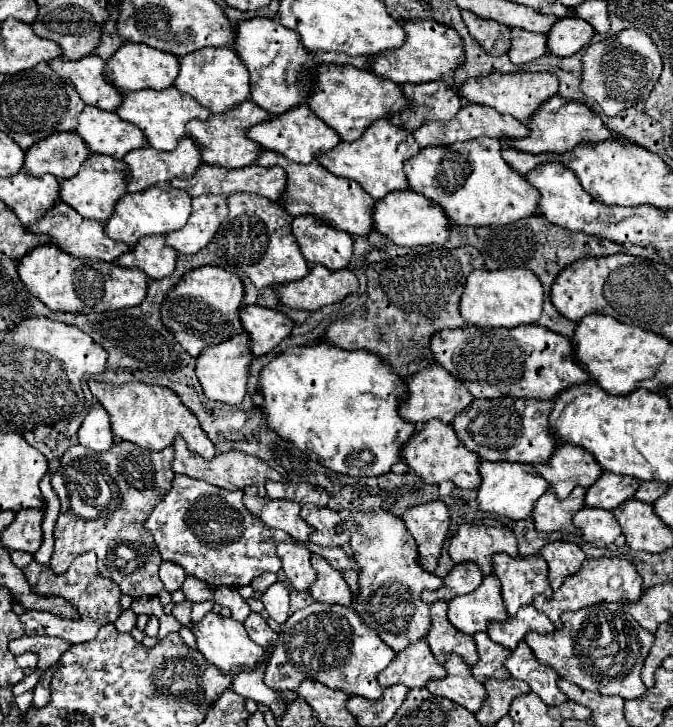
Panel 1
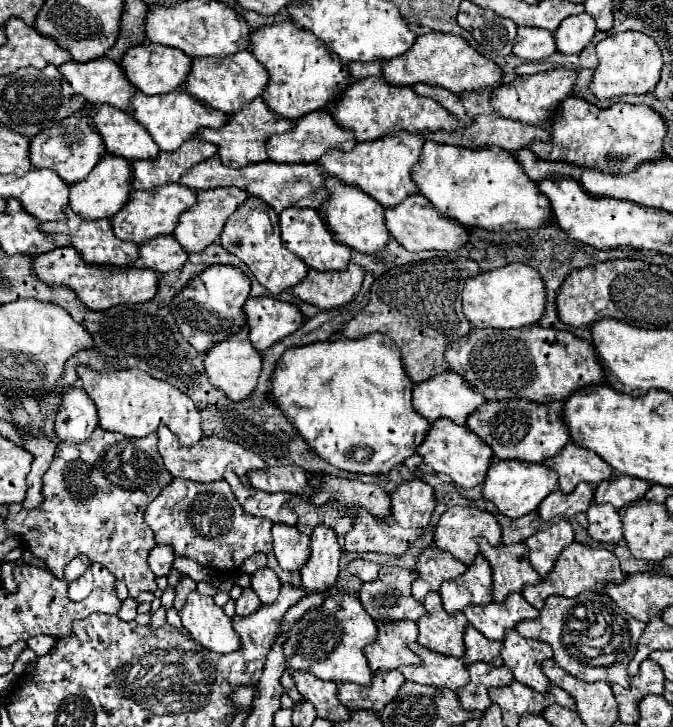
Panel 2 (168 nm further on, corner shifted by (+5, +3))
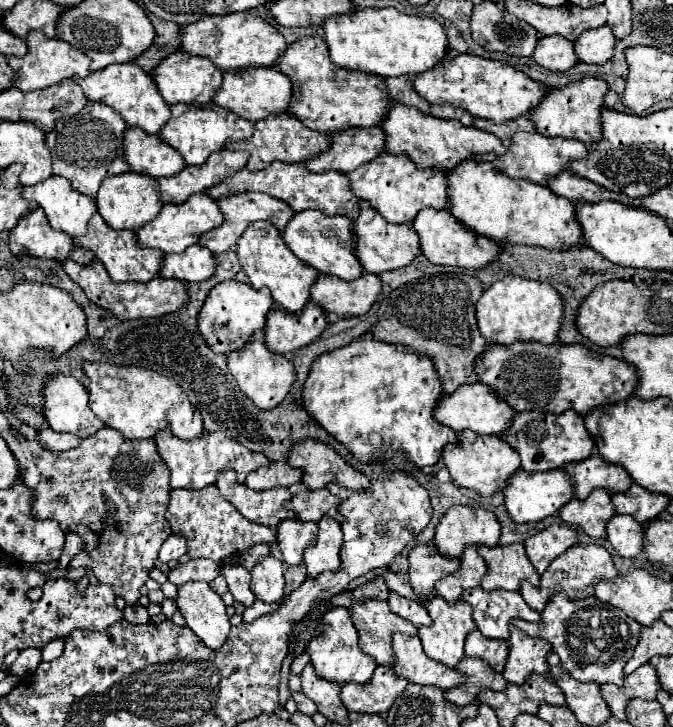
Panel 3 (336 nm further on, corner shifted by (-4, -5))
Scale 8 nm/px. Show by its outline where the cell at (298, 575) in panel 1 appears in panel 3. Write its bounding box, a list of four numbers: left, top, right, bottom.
[276,520,318,566]

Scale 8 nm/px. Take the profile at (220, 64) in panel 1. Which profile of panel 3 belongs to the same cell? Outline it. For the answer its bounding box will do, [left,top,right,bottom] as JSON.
[212,68,292,122]

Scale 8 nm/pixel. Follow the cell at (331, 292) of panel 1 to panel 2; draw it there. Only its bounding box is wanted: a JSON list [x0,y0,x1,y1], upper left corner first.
[291,266,365,310]

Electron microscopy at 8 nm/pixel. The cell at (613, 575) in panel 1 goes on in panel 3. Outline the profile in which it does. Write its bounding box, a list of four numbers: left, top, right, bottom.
[520,544,618,612]

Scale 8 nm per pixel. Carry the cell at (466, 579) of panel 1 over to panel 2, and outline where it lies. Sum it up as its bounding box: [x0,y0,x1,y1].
[411,546,467,602]

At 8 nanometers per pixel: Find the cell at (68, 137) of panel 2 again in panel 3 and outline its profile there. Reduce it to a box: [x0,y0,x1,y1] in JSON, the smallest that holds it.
[46,102,130,198]

